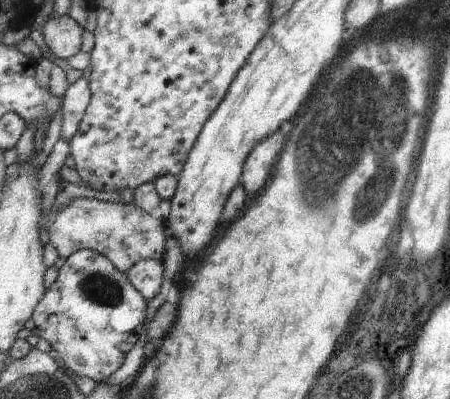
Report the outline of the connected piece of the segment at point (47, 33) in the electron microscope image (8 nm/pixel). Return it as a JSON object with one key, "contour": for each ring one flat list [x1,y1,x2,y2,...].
{"contour":[[54,16,45,22,41,34,54,56,70,59,82,50,83,28,70,16]]}

